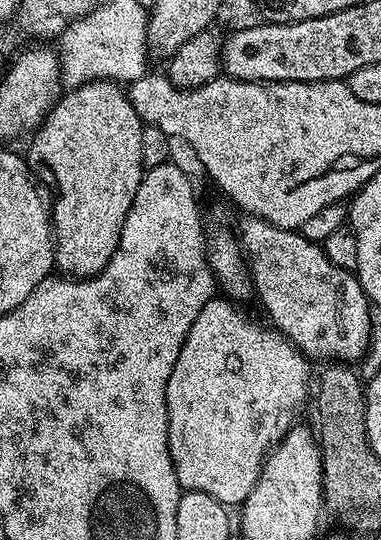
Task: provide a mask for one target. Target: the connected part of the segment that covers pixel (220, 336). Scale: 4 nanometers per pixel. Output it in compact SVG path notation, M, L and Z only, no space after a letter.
M215 298L208 301L204 310L200 310L200 314L196 314L196 322L192 322L192 330L188 330L184 338L184 346L180 346L180 358L176 358L176 366L172 366L172 378L168 378L168 390L166 391L168 446L172 454L179 488L188 492L203 492L227 506L245 504L248 494L252 494L252 486L256 486L260 478L262 463L270 455L271 448L290 431L292 425L297 421L294 419L297 418L298 411L306 404L306 395L309 397L312 392L311 361L302 355L301 350L284 333L269 323L257 324L248 313L241 312L238 308L241 307L229 298Z

